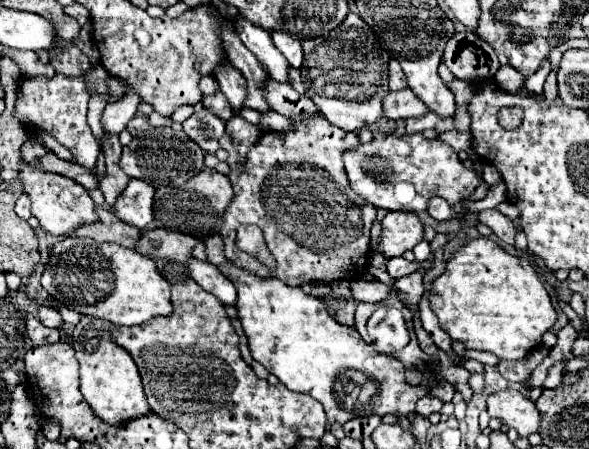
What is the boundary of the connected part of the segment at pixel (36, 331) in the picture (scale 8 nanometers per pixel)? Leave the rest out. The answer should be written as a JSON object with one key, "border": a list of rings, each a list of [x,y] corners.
{"border":[[[27,314],[27,334],[33,342],[33,346],[39,346],[43,342],[57,342],[59,340],[59,330],[51,330],[47,326],[41,324],[39,318],[35,318],[33,314]]]}

